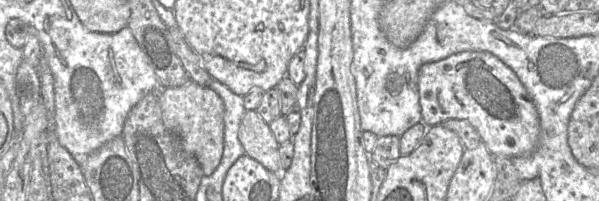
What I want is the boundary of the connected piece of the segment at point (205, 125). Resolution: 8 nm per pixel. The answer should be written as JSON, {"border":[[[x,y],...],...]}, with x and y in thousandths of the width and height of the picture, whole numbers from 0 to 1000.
{"border":[[[321,398],[301,433],[269,443],[265,478],[270,597],[295,687],[307,746],[327,781],[341,876],[351,876],[364,831],[372,766],[374,517],[362,463]]]}

